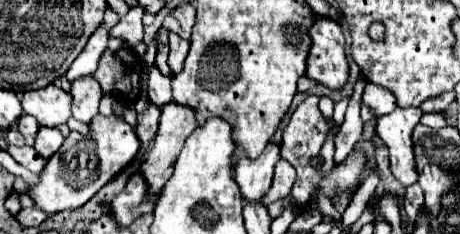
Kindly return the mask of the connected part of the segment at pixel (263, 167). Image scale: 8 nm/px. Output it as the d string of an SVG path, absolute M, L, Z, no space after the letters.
M269 142L259 158L241 156L241 160L235 166L235 182L239 184L245 200L261 202L261 198L267 192L267 186L271 186L273 166L279 158L281 146L275 142Z

